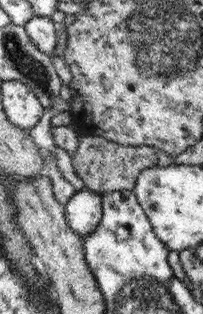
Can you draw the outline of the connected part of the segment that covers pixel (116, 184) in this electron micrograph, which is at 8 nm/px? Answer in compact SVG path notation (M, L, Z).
M80 136L71 156L73 172L83 182L84 188L98 194L116 190L132 190L137 174L145 168L159 164L152 147L124 146L111 143L101 136Z

